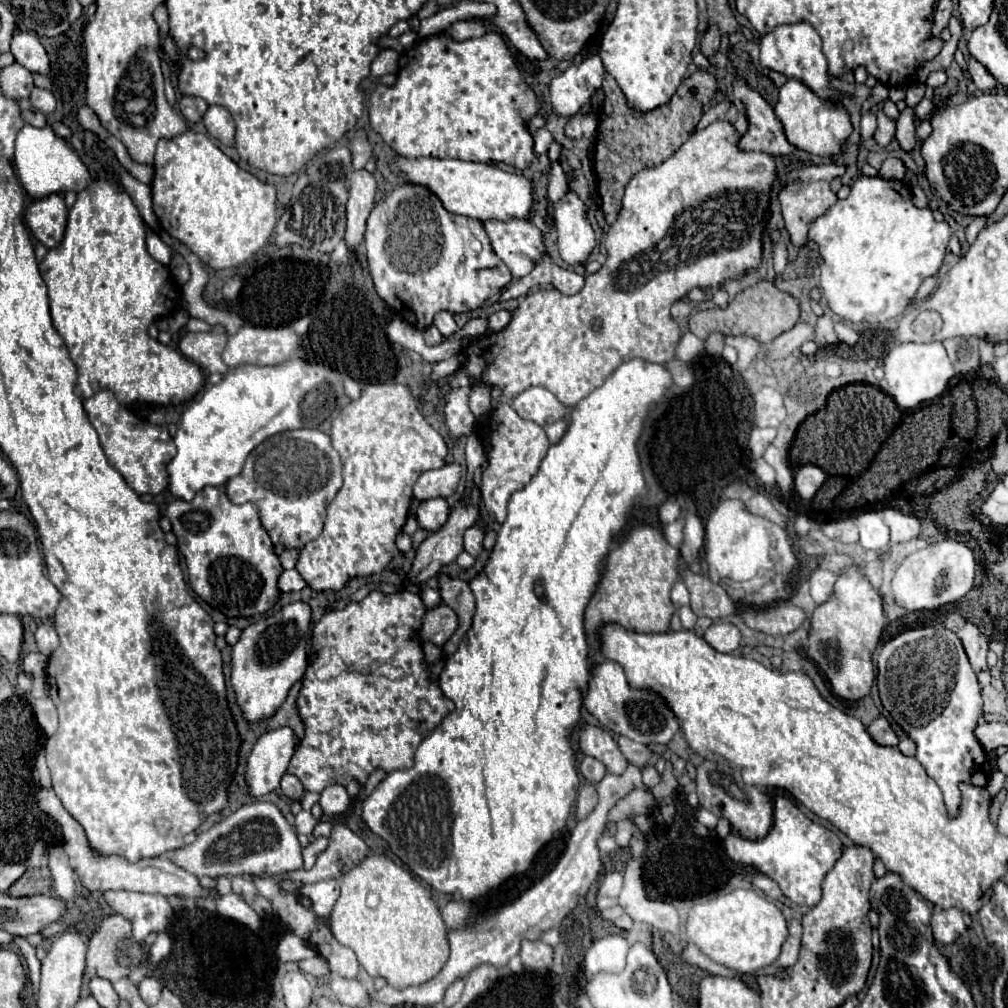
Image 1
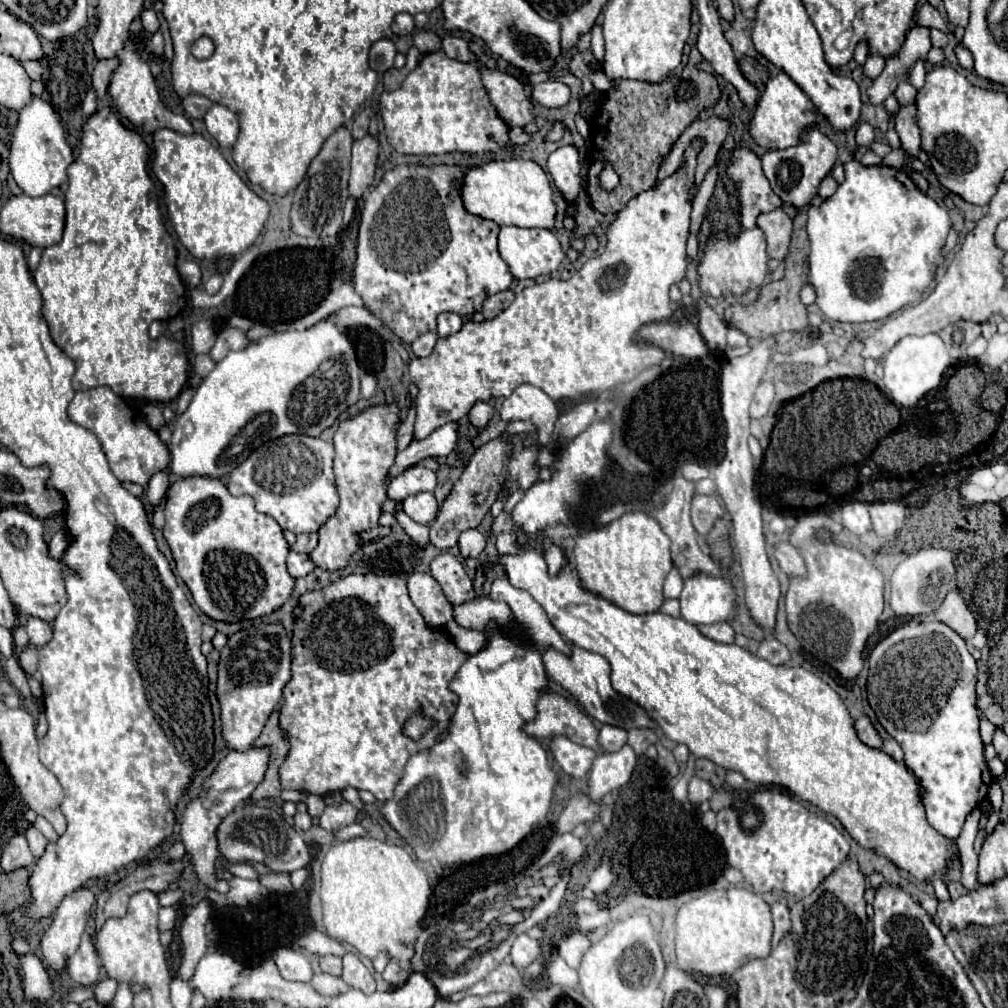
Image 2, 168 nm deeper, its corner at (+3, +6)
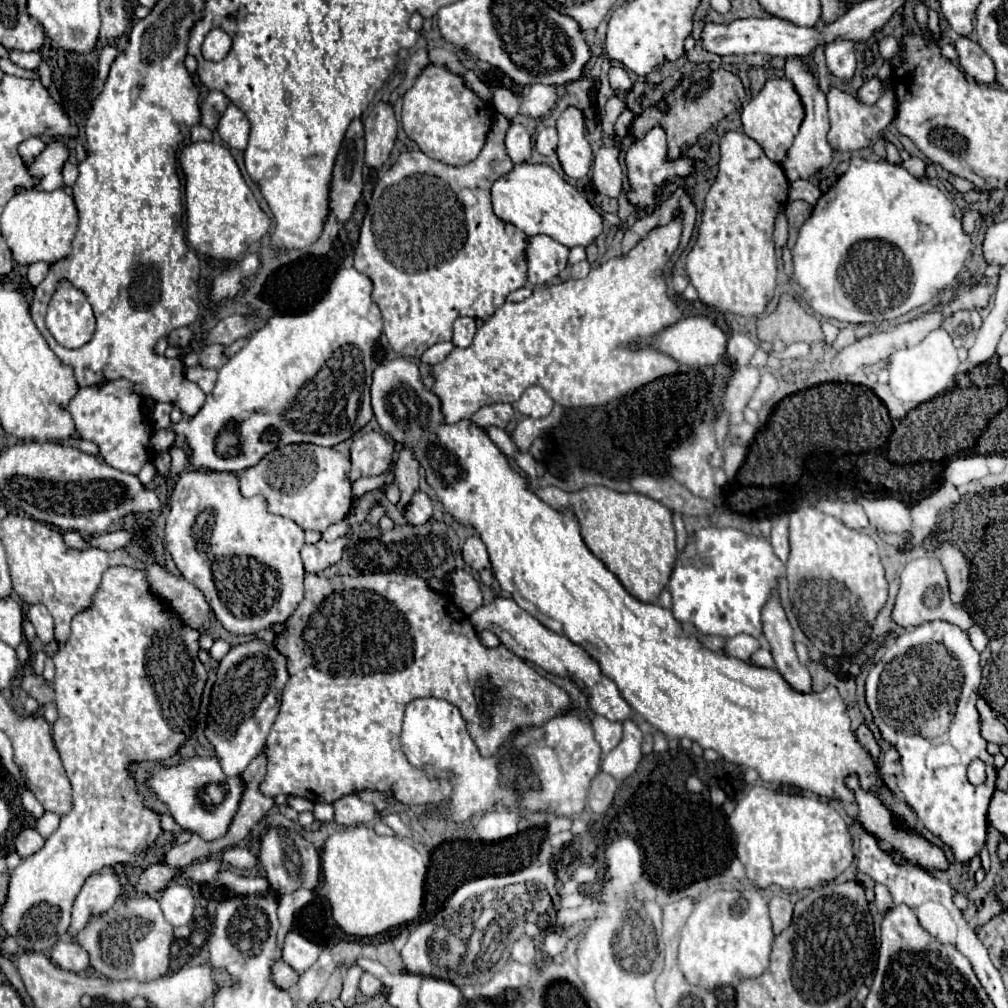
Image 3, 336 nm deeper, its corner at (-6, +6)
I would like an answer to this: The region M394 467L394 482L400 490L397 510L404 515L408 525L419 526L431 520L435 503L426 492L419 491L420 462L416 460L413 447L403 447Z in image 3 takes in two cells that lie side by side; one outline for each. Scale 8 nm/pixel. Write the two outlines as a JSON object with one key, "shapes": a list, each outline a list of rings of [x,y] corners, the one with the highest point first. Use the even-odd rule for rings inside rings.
{"shapes":[[[[403,447],[398,458],[394,467],[394,482],[400,490],[400,500],[396,508],[404,515],[412,496],[419,491],[422,470],[419,460],[416,460],[413,447]]],[[[417,491],[408,503],[407,509],[404,511],[404,517],[408,525],[426,524],[433,517],[434,507],[435,503],[432,502],[426,492]]]]}

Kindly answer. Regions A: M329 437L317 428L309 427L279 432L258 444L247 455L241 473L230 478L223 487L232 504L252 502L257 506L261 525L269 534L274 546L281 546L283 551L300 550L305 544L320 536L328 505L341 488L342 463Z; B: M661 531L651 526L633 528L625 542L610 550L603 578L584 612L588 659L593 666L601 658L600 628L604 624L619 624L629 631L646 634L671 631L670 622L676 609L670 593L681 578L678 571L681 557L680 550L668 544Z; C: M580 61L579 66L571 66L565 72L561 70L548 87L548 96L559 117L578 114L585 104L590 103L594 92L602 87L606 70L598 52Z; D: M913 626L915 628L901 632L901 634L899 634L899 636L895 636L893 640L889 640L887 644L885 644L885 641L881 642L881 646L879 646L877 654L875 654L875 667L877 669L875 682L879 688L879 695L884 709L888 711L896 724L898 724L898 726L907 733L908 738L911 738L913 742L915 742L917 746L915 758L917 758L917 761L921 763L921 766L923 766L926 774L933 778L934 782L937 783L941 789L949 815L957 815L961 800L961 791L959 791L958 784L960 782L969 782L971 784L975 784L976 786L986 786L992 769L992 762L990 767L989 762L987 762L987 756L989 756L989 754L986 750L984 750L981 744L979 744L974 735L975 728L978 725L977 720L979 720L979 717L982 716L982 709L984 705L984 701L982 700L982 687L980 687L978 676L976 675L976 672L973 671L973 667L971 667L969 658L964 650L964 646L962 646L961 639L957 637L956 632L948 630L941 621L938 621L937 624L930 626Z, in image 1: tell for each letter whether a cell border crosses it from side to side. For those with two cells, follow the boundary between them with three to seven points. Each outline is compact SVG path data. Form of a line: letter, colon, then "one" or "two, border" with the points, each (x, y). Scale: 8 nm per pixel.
A: one
B: one
C: one
D: one

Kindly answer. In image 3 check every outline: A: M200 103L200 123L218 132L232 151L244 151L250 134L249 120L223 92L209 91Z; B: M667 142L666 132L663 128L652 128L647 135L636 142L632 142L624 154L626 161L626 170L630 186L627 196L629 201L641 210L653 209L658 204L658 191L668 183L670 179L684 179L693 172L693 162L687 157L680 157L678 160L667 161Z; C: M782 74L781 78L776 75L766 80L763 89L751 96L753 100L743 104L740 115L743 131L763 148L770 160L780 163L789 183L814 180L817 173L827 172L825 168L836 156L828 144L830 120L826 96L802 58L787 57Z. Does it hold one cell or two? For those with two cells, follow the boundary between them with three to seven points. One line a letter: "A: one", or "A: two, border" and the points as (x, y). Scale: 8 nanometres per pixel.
A: two, border (229, 102), (218, 117), (216, 129)
B: one
C: two, border (782, 75), (790, 81), (799, 95), (799, 101), (803, 106), (803, 119), (780, 163)

